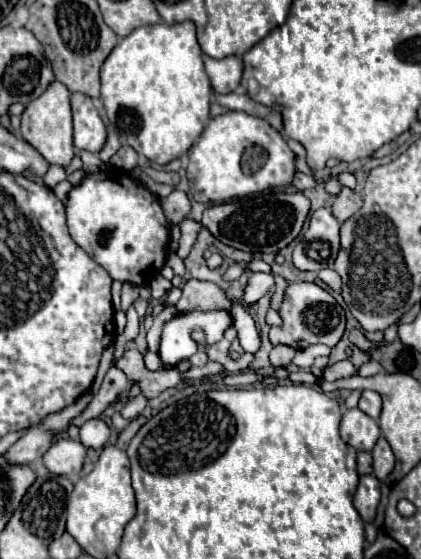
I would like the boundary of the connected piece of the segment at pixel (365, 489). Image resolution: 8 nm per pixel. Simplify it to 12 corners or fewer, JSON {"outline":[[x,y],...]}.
{"outline":[[362,475],[354,507],[364,523],[374,519],[380,481]]}

